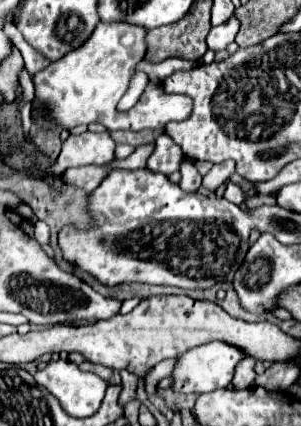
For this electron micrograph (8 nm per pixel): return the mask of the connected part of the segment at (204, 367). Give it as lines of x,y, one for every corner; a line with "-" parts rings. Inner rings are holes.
213,341
213,343
205,343
201,347
195,347
179,357
179,363
173,371
173,389
181,391
181,393
191,393
191,391
207,393
213,389
227,387
231,383
237,363
247,357
249,355
245,355
245,351
241,351
241,347
233,347
231,343
221,343
221,341

